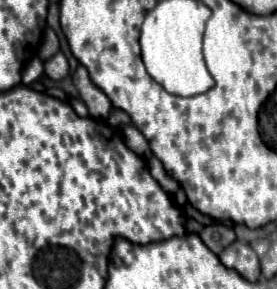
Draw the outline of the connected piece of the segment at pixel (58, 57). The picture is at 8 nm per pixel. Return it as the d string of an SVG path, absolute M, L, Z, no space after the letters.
M56 53L54 57L50 57L48 61L44 61L44 73L50 77L50 79L64 79L68 75L68 61L64 57L64 53Z

